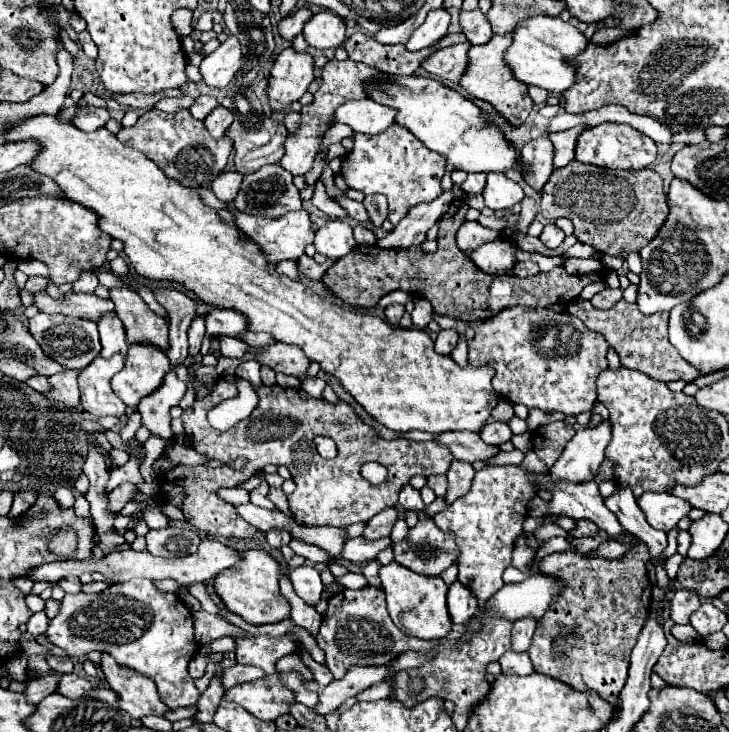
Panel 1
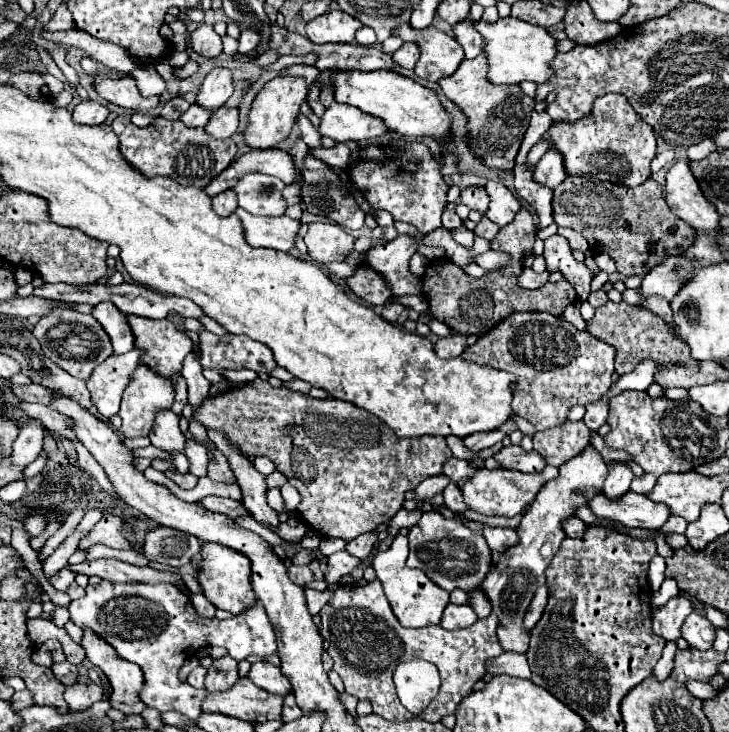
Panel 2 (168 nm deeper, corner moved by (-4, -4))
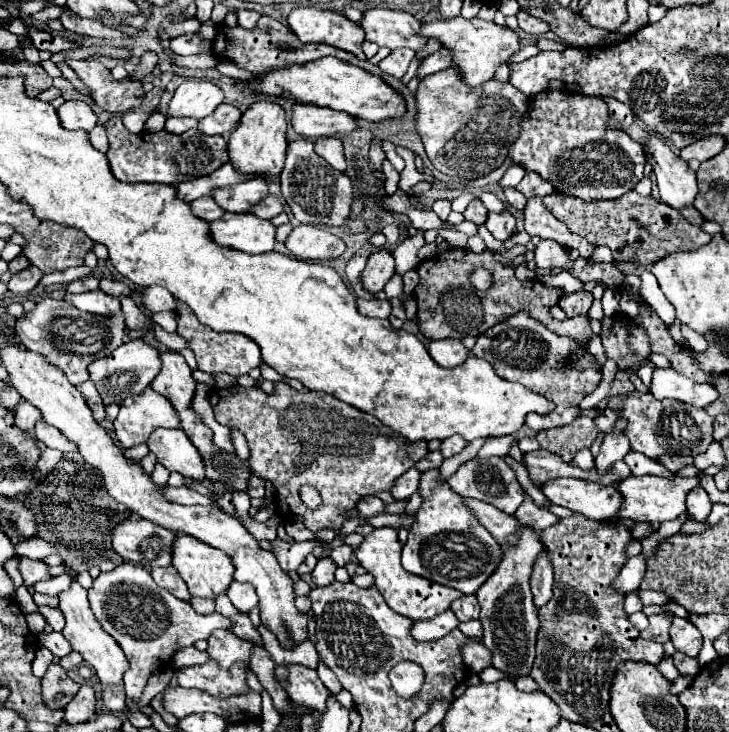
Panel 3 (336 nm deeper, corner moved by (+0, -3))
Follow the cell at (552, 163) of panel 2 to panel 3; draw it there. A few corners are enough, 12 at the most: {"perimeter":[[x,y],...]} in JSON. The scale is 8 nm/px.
{"perimeter":[[527,173],[517,189],[525,197],[545,197],[553,185],[537,173]]}

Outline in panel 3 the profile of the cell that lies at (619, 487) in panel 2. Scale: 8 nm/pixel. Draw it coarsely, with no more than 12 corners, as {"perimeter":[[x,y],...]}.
{"perimeter":[[625,421],[615,433],[605,435],[595,457],[597,473],[609,473],[613,463],[629,453],[629,441],[621,435]]}

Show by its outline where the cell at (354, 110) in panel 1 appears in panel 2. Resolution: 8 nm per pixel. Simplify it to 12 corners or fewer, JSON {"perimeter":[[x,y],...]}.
{"perimeter":[[333,102],[317,132],[335,142],[369,142],[387,132],[379,118]]}

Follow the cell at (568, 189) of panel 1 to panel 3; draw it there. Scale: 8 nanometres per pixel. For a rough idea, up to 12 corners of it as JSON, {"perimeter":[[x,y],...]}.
{"perimeter":[[653,195],[545,207],[615,265],[649,267],[711,241]]}

